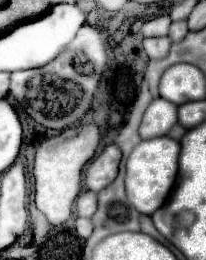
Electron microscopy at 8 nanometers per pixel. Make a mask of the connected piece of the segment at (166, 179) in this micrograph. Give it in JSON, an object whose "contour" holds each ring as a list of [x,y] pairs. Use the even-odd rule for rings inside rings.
{"contour":[[[156,137],[156,139],[146,139],[140,141],[134,151],[130,153],[128,161],[126,161],[126,195],[128,201],[144,215],[152,215],[158,207],[162,207],[162,203],[166,201],[176,173],[178,173],[178,153],[180,153],[180,143],[170,139],[170,137]]]}

